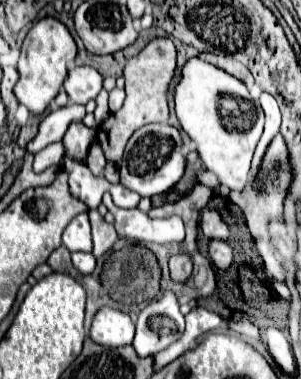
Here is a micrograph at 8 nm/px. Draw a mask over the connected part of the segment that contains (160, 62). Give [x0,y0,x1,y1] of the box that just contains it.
[99,38,175,162]

